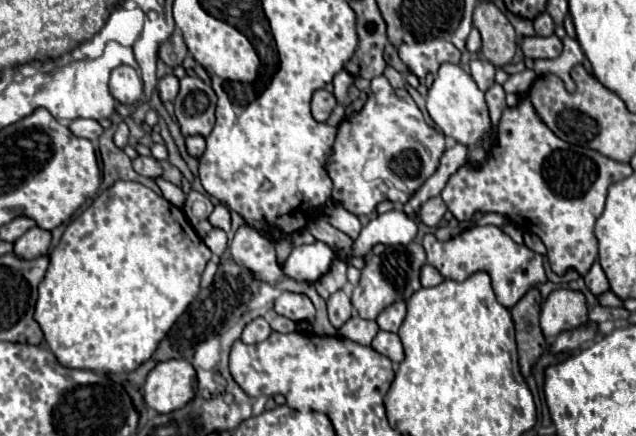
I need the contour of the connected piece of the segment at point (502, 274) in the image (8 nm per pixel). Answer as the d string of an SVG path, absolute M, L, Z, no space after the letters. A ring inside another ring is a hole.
M493 225L471 227L461 235L443 243L437 241L435 235L425 235L423 247L427 251L427 263L433 265L445 279L463 281L477 271L489 273L493 279L493 291L497 295L497 301L507 309L511 309L529 289L547 283L543 257L527 249L525 245L515 243L509 235L505 235L499 227Z

